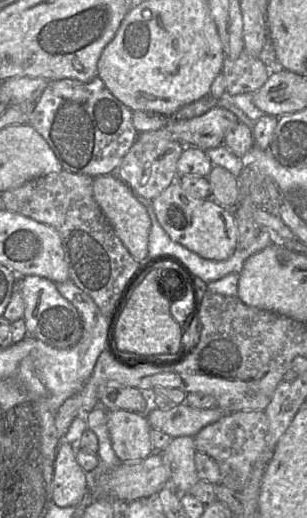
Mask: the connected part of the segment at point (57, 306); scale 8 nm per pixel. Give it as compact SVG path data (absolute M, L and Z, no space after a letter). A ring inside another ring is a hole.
M40 276L20 277L21 291L25 303L23 320L27 335L60 349L74 346L82 337L82 320L75 309L57 290L56 284Z

